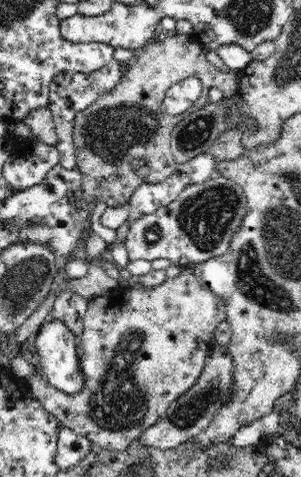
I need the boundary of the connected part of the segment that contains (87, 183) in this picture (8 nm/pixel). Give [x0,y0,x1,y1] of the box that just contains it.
[73,35,216,207]

